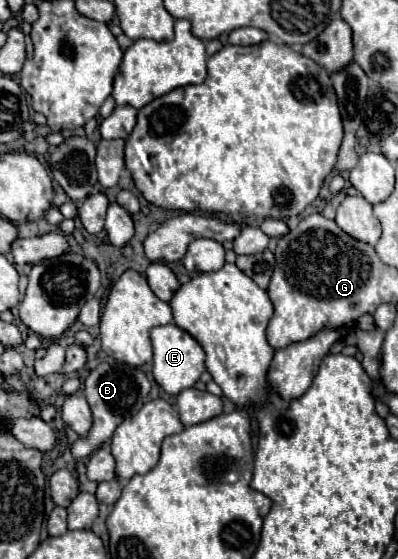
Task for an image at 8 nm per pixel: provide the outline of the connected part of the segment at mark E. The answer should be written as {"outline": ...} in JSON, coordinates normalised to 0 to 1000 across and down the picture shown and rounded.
{"outline":[[[445,580],[389,583],[379,590],[379,612],[384,612],[384,676],[420,705],[445,708],[455,698],[480,694],[500,680],[505,665],[515,662],[515,630],[475,594],[465,594]]]}

